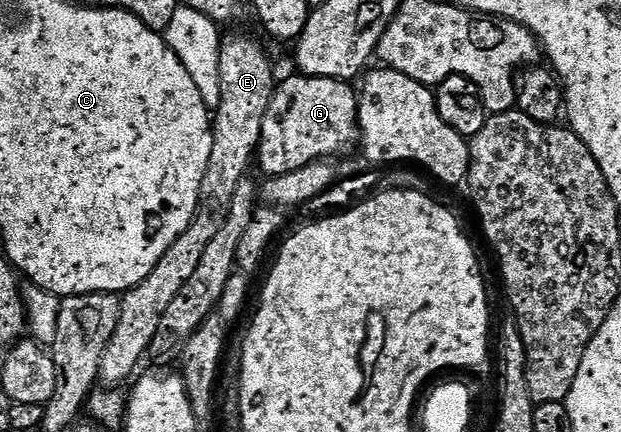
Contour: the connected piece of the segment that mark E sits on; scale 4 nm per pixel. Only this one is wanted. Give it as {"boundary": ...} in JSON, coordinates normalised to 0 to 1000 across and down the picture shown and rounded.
{"boundary":[[[390,74],[366,81],[354,116],[354,245],[341,269],[341,366],[335,366],[335,394],[329,421],[322,421],[322,458],[317,495],[290,551],[266,581],[264,595],[246,620],[229,655],[195,683],[195,722],[187,769],[164,824],[159,873],[174,894],[193,894],[221,852],[229,829],[240,817],[245,785],[258,759],[258,741],[290,671],[316,634],[330,572],[361,523],[361,509],[372,486],[380,431],[398,414],[396,398],[411,377],[415,331],[425,292],[425,264],[432,264],[435,231],[441,225],[444,183],[435,130],[403,83]]]}

